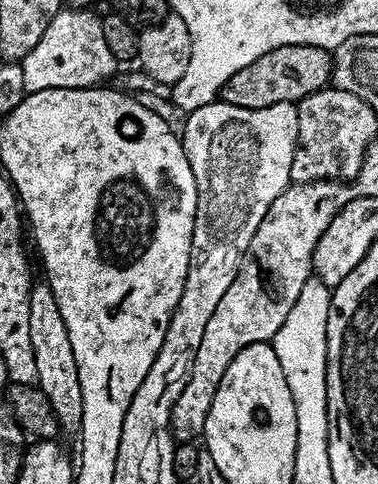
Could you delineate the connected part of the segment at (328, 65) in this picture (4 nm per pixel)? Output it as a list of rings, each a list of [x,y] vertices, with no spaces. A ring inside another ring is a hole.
[[[287,44],[283,48],[271,48],[271,52],[263,52],[259,60],[255,60],[247,68],[243,68],[231,78],[223,91],[224,101],[235,104],[239,108],[271,108],[271,104],[287,104],[302,102],[307,96],[326,89],[333,80],[333,55],[324,46],[308,46],[307,44]]]

